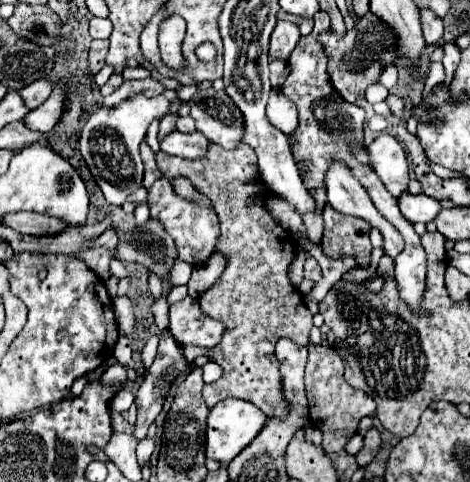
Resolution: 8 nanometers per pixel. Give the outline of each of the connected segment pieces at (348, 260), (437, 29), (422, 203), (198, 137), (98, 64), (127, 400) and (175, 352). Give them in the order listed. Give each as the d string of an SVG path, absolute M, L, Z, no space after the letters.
M302 233L302 239L304 239L304 241L302 241L302 249L306 249L306 251L320 263L320 267L322 267L322 279L320 279L320 283L316 283L316 287L314 287L306 297L320 301L320 299L326 295L326 291L330 291L332 285L340 281L340 277L342 277L344 271L356 269L356 267L360 267L360 265L358 265L358 261L356 261L356 257L352 257L352 255L340 257L340 259L336 259L336 261L334 261L334 259L328 259L328 257L322 253L320 247L314 247L312 243L308 243L308 239L306 239L304 233Z
M420 11L420 19L422 19L422 31L424 31L426 43L438 45L442 41L442 35L444 35L442 19L436 17L432 11Z
M410 193L398 197L398 207L410 223L430 223L440 211L440 203L436 199L428 195L410 195Z
M174 131L160 141L162 151L184 157L184 159L202 159L206 155L208 147L210 147L210 141L200 131L196 131L192 135Z
M96 39L96 41L92 41L90 61L88 61L90 73L98 73L98 71L104 67L106 55L108 55L108 41L106 41L106 39Z
M120 391L114 399L112 399L112 409L118 413L124 413L130 409L130 405L134 403L134 395L130 391Z
M164 331L160 335L160 343L158 343L158 353L156 353L156 359L154 363L146 369L146 375L144 375L144 381L136 393L136 407L138 407L138 421L136 421L136 439L144 439L146 437L146 431L148 427L156 421L156 417L160 415L162 411L162 405L166 401L166 395L174 383L176 377L180 377L192 363L184 357L182 353L182 347L174 341L174 337L170 335L170 331Z

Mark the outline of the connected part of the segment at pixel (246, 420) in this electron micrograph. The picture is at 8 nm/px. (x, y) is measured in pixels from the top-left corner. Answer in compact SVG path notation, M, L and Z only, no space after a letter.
M226 399L226 401L216 403L208 415L206 457L220 463L230 463L258 435L258 431L264 427L264 421L266 421L266 415L248 401Z

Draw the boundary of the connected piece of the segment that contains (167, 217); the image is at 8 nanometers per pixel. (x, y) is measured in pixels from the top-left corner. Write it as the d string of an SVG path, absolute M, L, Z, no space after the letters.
M158 179L150 187L148 207L150 207L150 217L156 217L164 225L164 231L174 237L178 259L196 265L196 263L204 263L212 255L212 251L218 243L218 237L220 237L218 219L214 213L210 215L210 213L202 213L200 209L194 209L194 205L190 201L178 197L172 191L172 185L168 179Z

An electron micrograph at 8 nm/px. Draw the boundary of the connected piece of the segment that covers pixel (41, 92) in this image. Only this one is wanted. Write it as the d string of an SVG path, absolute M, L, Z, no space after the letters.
M38 79L38 81L30 83L28 87L24 87L24 89L20 91L22 99L26 101L26 105L28 105L30 109L36 109L50 93L52 93L52 83L46 81L46 79Z

